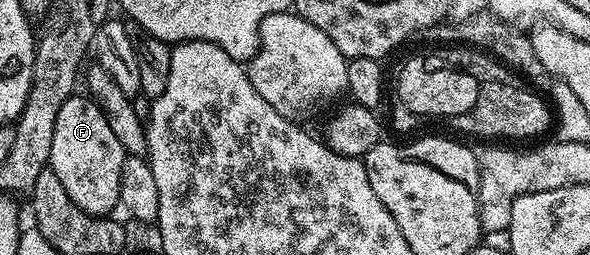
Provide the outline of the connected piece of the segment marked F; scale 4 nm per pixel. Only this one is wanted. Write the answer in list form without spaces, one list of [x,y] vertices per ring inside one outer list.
[[[71,96],[60,104],[60,113],[56,116],[56,129],[52,136],[52,152],[49,169],[56,172],[64,192],[72,196],[72,204],[89,214],[106,216],[113,206],[120,202],[120,176],[128,157],[126,150],[116,140],[104,112],[89,96]]]

